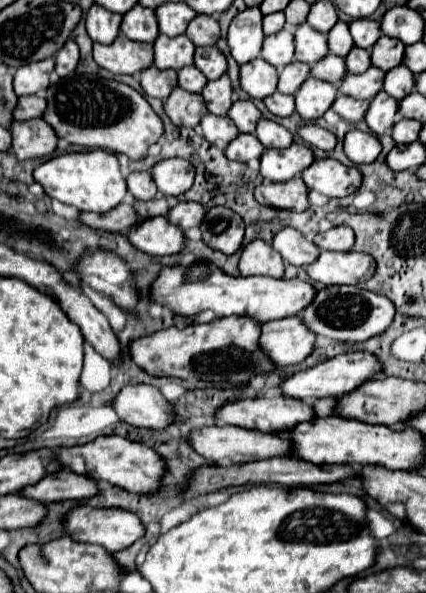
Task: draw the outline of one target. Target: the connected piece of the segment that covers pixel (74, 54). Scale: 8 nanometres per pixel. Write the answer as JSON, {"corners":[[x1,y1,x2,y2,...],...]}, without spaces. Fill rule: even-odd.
{"corners":[[68,40,66,46,56,54,56,72,58,72,62,78,68,76,70,72,76,70,78,60,80,60,78,44,76,44,74,40]]}

